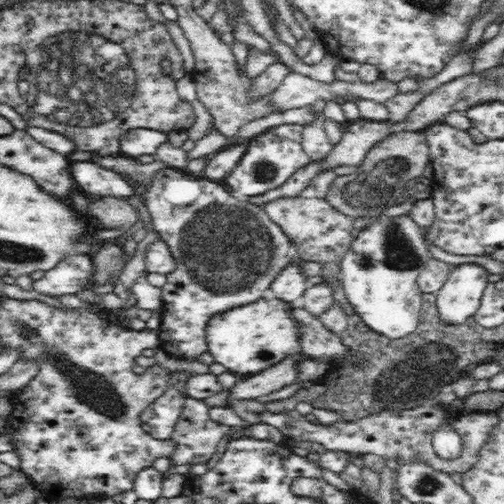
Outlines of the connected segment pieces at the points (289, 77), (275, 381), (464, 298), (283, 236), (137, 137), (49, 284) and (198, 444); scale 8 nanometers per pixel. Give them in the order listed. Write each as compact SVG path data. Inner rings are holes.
M290 68L288 69L288 74L284 76L282 84L276 88L276 91L271 96L272 103L278 105L282 110L310 106L310 104L314 104L314 102L318 102L318 100L322 100L322 102L332 102L336 100L348 102L348 100L354 100L354 98L362 98L373 100L378 103L384 103L389 98L399 94L396 89L396 83L388 84L388 82L381 77L372 83L366 83L361 80L358 82L344 82L340 80L334 80L334 82L321 82L320 80L309 78L304 74L299 74Z
M286 358L284 362L278 362L276 366L268 370L262 370L255 375L249 375L246 379L239 380L232 388L229 388L226 404L234 408L234 402L256 400L291 385L298 380L297 364L299 362L300 358Z
M480 264L454 266L448 280L434 295L439 320L444 325L464 324L480 306L487 270Z
M166 167L156 172L150 188L143 188L130 180L130 175L122 176L128 176L128 183L136 187L140 198L144 198L153 228L168 244L175 260L175 269L167 274L166 284L161 288L163 306L160 310L162 322L158 329L158 347L176 360L200 362L200 356L210 350L208 328L213 317L262 298L278 273L290 261L299 258L298 247L262 206L250 201L250 197L234 198L225 180L198 179L183 170Z
M148 129L134 130L121 138L122 156L135 159L142 155L156 156L159 152L158 148L166 142L166 133L164 132Z
M88 256L72 258L70 262L62 262L58 268L48 270L39 280L33 281L33 289L44 296L60 298L68 294L76 294L89 288L89 280L93 273L93 262Z
M186 398L180 420L170 436L170 440L178 442L177 449L169 457L174 464L192 466L208 462L218 449L220 440L224 440L232 430L239 429L214 422L208 409L205 399Z

